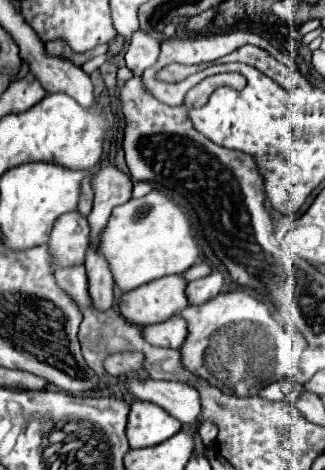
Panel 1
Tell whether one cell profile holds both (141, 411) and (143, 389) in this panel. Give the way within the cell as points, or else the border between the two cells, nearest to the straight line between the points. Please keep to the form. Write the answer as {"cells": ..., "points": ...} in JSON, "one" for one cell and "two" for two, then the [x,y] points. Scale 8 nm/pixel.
{"cells":"two","points":[[133,399],[152,402],[160,406],[173,418],[182,422],[184,427]]}

